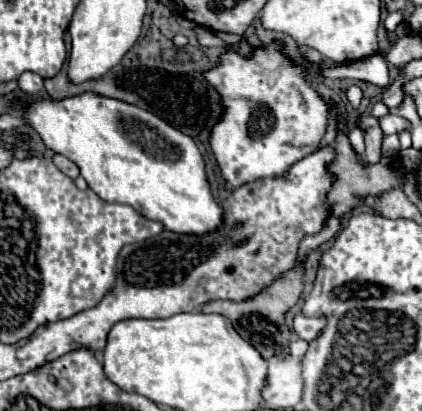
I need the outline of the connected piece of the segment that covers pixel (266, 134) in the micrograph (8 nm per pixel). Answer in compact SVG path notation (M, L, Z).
M281 40L253 48L251 56L227 48L217 66L203 76L221 98L223 112L209 134L209 146L227 190L261 178L285 178L291 164L319 148L329 122L329 104L307 82L305 62L297 64L283 54Z

